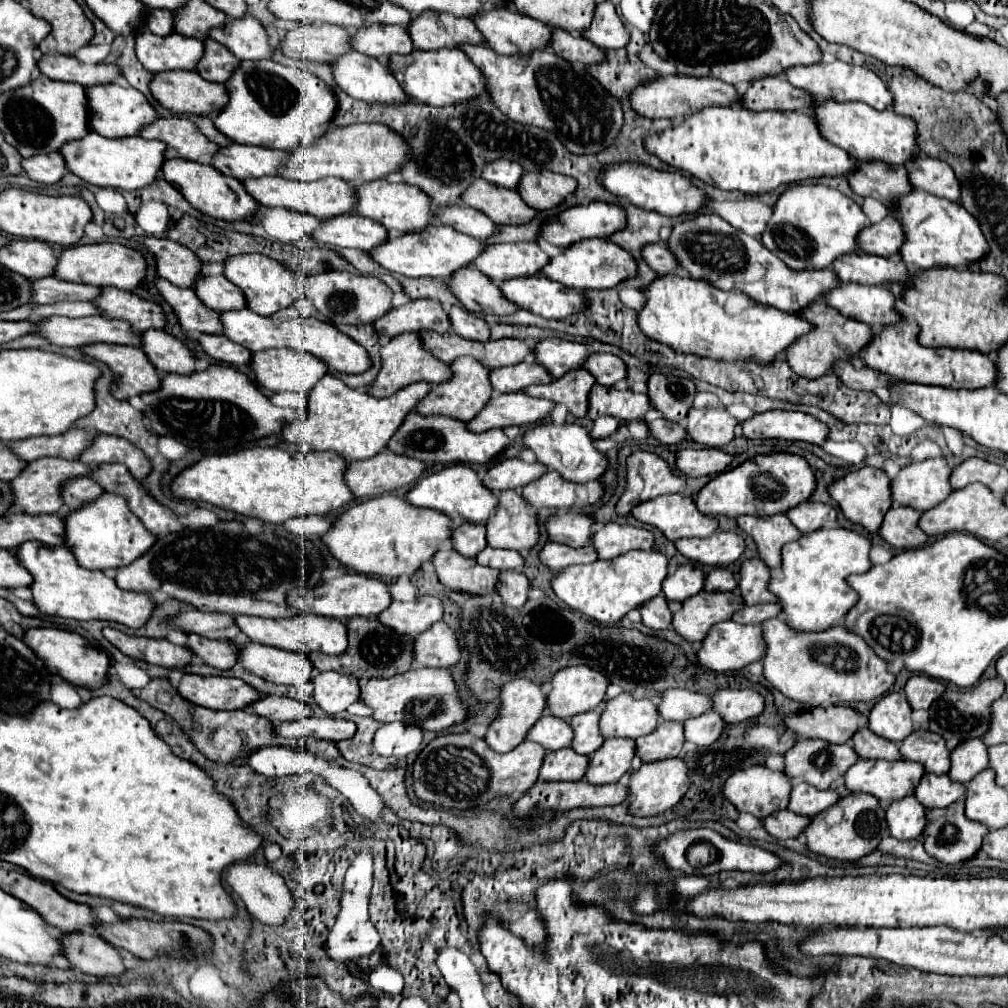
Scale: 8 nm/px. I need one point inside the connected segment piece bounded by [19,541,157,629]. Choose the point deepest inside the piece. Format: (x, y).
(61, 587)

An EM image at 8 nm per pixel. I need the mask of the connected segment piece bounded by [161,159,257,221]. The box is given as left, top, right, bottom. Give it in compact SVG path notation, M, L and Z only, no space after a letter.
M165 159L163 161L163 179L167 179L171 185L181 189L183 197L201 213L211 215L215 219L223 221L235 221L235 219L249 219L255 209L257 201L243 189L243 185L237 179L225 177L223 173L215 171L211 165L201 165L201 163L191 163L183 159Z

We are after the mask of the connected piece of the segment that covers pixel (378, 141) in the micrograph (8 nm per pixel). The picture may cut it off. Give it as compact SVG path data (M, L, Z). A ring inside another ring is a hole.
M357 123L347 127L331 127L327 135L321 135L311 147L295 147L287 151L287 167L279 171L279 177L317 181L323 177L339 177L349 183L365 183L385 177L399 169L399 165L409 157L409 145L405 139L395 135L389 127L381 123Z

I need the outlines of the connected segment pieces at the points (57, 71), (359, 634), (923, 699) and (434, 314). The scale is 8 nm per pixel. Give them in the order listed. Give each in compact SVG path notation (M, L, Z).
M39 55L37 67L43 75L55 81L71 81L83 87L113 83L119 77L115 65L87 65L73 55Z
M353 617L349 621L349 647L343 655L323 655L311 653L309 659L313 661L317 671L337 671L345 675L353 675L357 679L373 679L373 677L393 677L397 673L405 673L411 669L413 663L413 637L399 635L379 623L377 619L367 617Z
M913 675L905 685L905 695L913 709L929 709L929 705L945 693L945 685L927 675Z
M415 299L383 315L375 329L381 337L395 337L407 331L451 333L451 321L443 305L435 299Z

